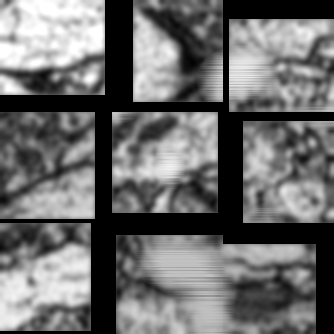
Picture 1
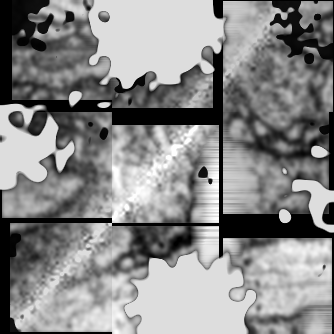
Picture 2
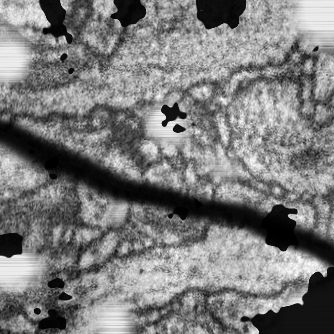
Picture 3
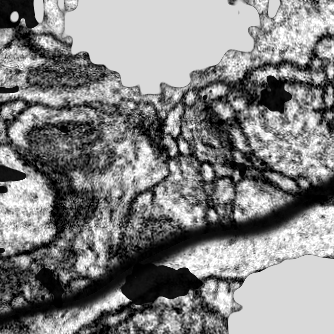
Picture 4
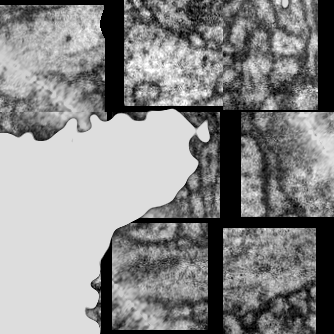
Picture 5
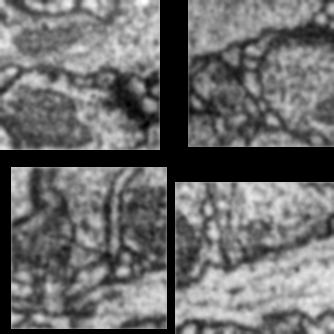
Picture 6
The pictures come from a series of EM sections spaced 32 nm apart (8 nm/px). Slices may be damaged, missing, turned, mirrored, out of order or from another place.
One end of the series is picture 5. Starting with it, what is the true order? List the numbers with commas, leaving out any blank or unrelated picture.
5, 6, 3, 4, 1, 2

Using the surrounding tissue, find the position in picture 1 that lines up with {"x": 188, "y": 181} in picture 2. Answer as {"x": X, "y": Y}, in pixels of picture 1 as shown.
{"x": 321, "y": 185}

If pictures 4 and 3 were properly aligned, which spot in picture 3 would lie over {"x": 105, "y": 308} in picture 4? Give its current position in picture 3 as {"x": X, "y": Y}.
{"x": 135, "y": 310}

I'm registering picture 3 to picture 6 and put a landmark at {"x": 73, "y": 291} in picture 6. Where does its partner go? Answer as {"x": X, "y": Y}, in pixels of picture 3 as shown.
{"x": 73, "y": 277}

